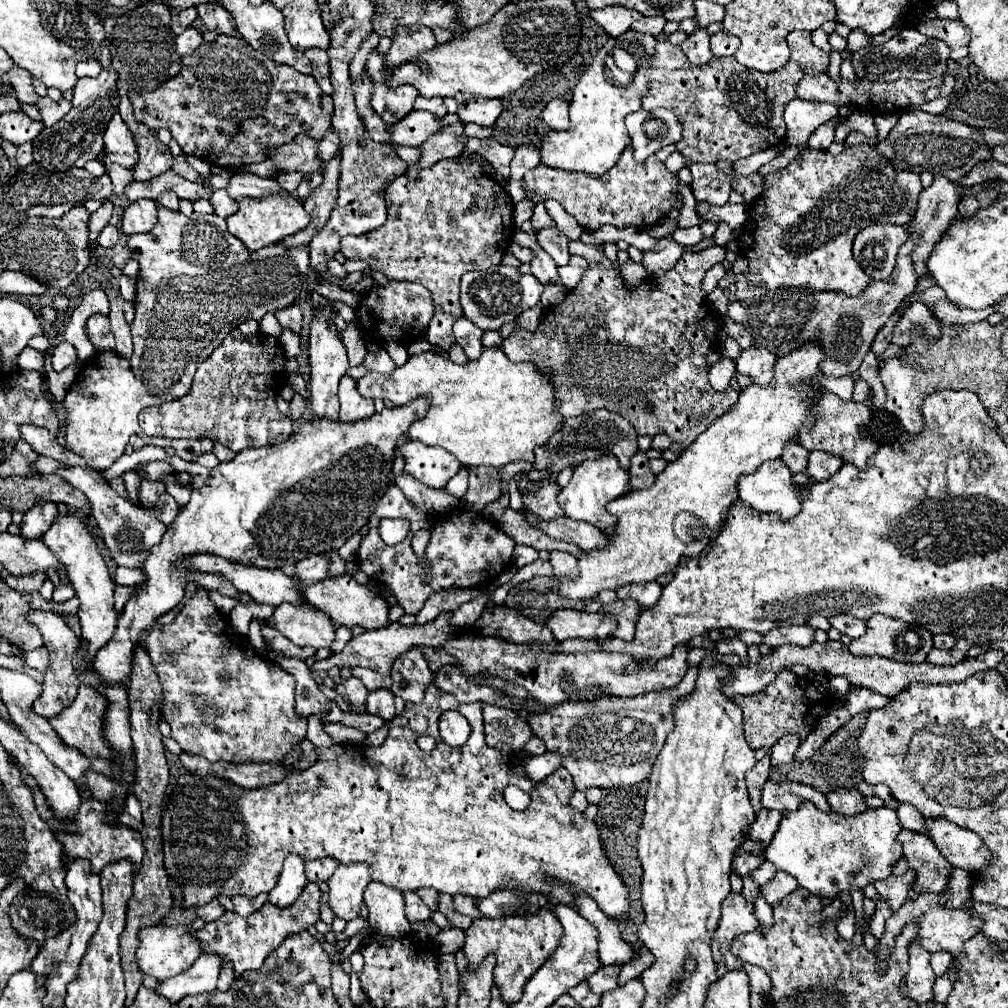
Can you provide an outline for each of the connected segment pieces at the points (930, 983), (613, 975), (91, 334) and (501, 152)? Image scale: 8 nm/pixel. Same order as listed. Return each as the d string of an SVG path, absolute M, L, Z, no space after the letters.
M910 944L910 970L906 974L906 994L918 1004L934 998L936 974L930 966L930 956L920 944Z
M600 966L594 974L590 974L586 978L586 982L590 984L592 992L596 992L598 996L602 996L606 990L612 990L618 986L616 978L618 978L618 972L620 972L620 966Z
M92 314L92 316L88 318L86 332L88 332L88 338L90 338L90 342L94 344L94 348L98 348L100 352L102 352L102 350L114 350L114 334L112 334L112 330L110 330L108 316Z
M468 138L466 140L466 148L464 152L472 152L472 154L480 154L486 162L490 162L494 166L494 170L502 176L510 176L510 160L514 158L514 148L510 146L502 146L496 140L480 140L480 138Z

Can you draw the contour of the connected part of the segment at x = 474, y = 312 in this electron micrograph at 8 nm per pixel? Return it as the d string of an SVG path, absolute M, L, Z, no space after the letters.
M496 264L488 270L466 272L460 286L460 304L464 316L484 330L500 330L506 322L512 322L526 308L536 306L540 302L540 296L542 284L532 274L522 274L518 268L506 264Z

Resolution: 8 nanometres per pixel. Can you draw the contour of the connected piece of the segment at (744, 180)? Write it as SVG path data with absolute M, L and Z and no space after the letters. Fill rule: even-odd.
M752 172L750 176L732 176L730 186L734 192L744 196L746 204L752 204L762 192L762 174L760 172Z

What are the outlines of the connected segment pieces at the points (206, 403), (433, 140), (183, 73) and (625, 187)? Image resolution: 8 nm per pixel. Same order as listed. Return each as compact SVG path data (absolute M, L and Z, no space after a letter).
M234 328L222 340L222 344L198 366L190 392L182 396L178 402L144 408L140 412L140 428L154 438L208 438L212 442L228 446L236 454L246 448L280 444L292 434L292 420L280 414L276 408L276 394L286 384L288 376L284 362L286 356L276 338L268 334L244 336L238 328Z
M458 122L458 124L446 126L444 130L430 136L430 140L426 140L420 146L418 164L410 164L410 168L430 168L438 160L460 156L462 148L464 148L464 140L466 140L462 128L464 128L464 124Z
M218 36L214 42L202 42L192 56L182 58L178 76L164 80L160 88L154 88L150 92L134 92L134 96L130 96L130 102L134 106L134 118L140 124L146 124L150 130L168 128L184 154L198 156L200 160L218 168L264 162L270 158L270 148L278 148L298 134L308 134L316 140L322 140L324 132L332 126L334 110L332 96L324 94L312 76L266 60L266 56L262 56L262 52L256 48L250 48L246 40L234 36Z
M632 146L620 154L620 160L604 176L582 176L582 172L562 172L560 168L546 168L544 164L538 164L524 174L524 184L530 192L534 192L534 200L522 200L516 204L514 222L518 228L528 220L528 206L536 206L546 198L558 200L562 208L586 230L598 230L602 224L644 230L654 226L654 222L662 222L670 210L682 210L678 176L668 172L656 156L636 162L632 156Z

